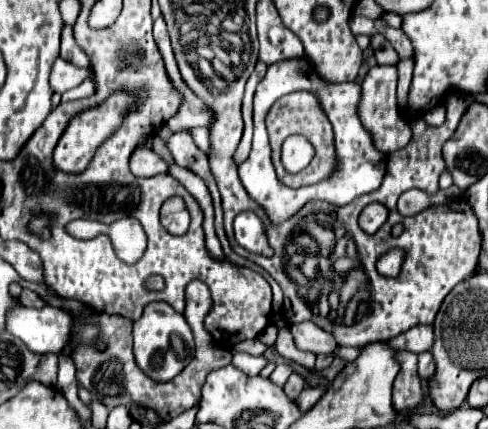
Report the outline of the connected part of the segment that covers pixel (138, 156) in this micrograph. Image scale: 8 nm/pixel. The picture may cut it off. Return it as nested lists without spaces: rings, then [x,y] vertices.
[[[151,149],[135,151],[129,159],[129,165],[131,165],[131,173],[135,177],[153,177],[153,175],[167,171],[167,163]]]

